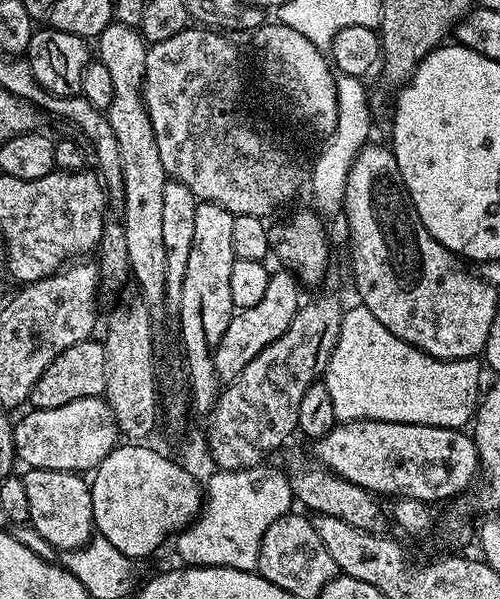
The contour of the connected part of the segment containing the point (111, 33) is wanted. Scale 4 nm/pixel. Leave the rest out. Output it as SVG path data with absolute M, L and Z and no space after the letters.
M112 20L109 28L101 32L97 39L99 45L99 54L97 61L105 64L109 68L109 77L113 80L113 100L109 104L105 115L112 125L113 133L117 138L117 148L120 149L120 166L123 173L123 200L121 209L121 223L125 230L126 247L129 248L129 266L130 277L139 284L142 301L146 302L148 307L162 307L167 300L165 292L165 240L161 233L162 223L162 203L165 193L165 184L168 182L168 176L165 168L161 164L161 156L157 152L157 138L153 136L153 126L149 120L149 114L145 108L143 99L143 81L145 80L145 60L149 44L143 39L134 26L126 26L120 22Z

